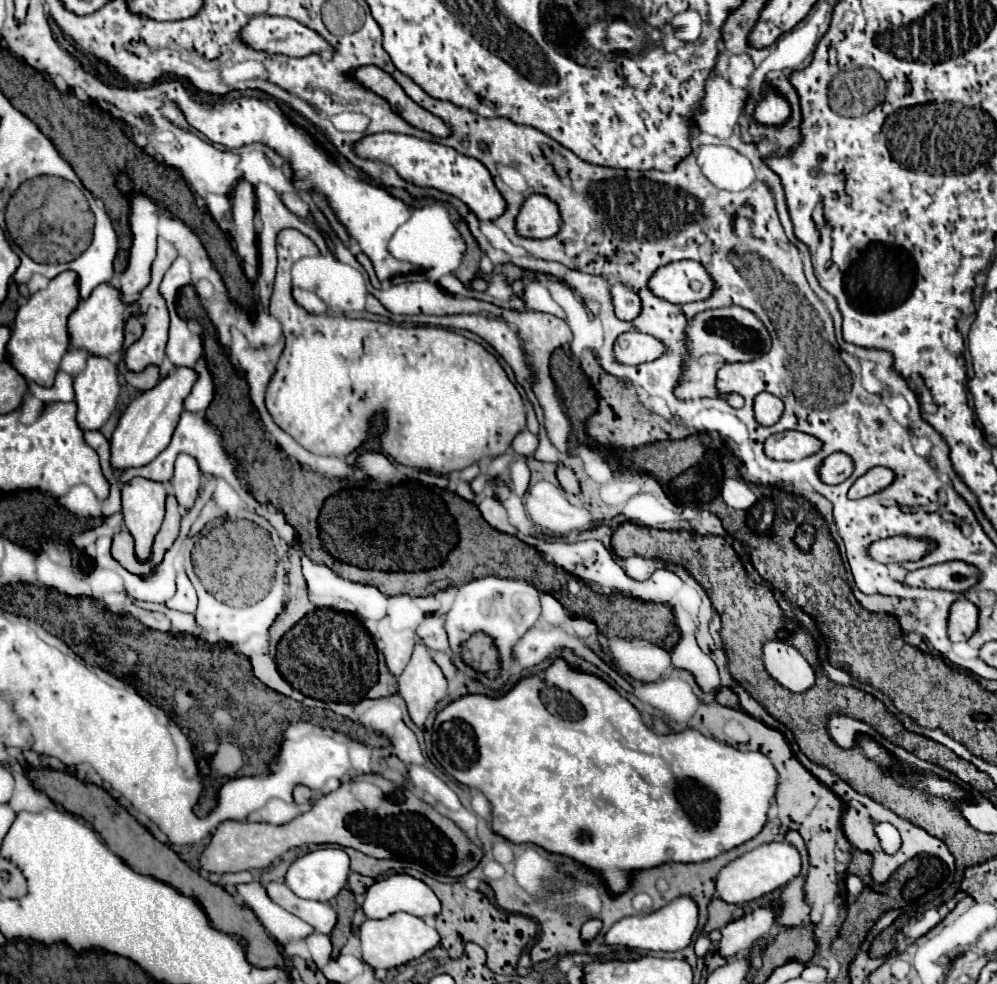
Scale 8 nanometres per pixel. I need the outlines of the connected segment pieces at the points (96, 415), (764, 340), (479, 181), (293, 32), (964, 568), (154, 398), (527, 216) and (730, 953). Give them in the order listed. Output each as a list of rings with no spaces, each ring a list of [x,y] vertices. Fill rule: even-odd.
[[[90,355],[86,369],[74,377],[74,401],[78,405],[76,421],[82,431],[98,431],[116,407],[120,393],[116,367],[106,357]]]
[[[720,307],[712,311],[702,311],[688,323],[686,335],[688,355],[684,359],[684,369],[674,395],[680,401],[692,401],[702,397],[716,397],[716,371],[724,363],[752,361],[770,349],[770,335],[762,321],[742,307]]]
[[[384,131],[384,133],[376,133],[376,135],[366,135],[360,141],[356,141],[354,153],[362,159],[382,161],[382,163],[394,167],[396,173],[404,181],[416,183],[418,187],[434,187],[452,197],[458,197],[460,201],[464,201],[470,207],[470,211],[480,221],[486,221],[486,219],[494,221],[506,209],[506,203],[504,203],[502,195],[498,193],[498,189],[490,177],[490,171],[478,159],[460,155],[452,147],[432,143],[432,141],[422,141],[422,139],[410,137],[410,135]]]
[[[252,17],[240,29],[240,41],[256,51],[306,57],[322,49],[332,49],[316,31],[290,17]]]
[[[948,561],[948,563],[908,571],[902,583],[908,587],[932,587],[932,589],[962,593],[970,589],[978,581],[978,577],[980,575],[976,567],[962,561]]]
[[[178,367],[172,375],[164,377],[156,387],[138,395],[122,413],[112,439],[110,439],[110,465],[114,471],[126,471],[130,467],[144,467],[158,457],[170,443],[180,413],[184,411],[184,399],[196,381],[196,373],[188,367]]]
[[[530,195],[524,199],[520,213],[516,215],[516,231],[522,237],[546,239],[560,229],[558,207],[544,195]]]
[[[768,905],[768,907],[760,907],[756,911],[752,911],[750,915],[728,923],[722,929],[722,939],[718,943],[718,951],[720,957],[730,959],[736,957],[744,951],[750,951],[750,947],[768,933],[768,929],[774,925],[778,917],[778,907],[776,905]]]

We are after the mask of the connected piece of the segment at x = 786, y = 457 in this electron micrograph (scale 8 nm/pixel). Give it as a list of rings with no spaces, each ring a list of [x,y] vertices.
[[[780,431],[764,441],[764,453],[776,461],[798,461],[814,455],[822,443],[800,431]]]

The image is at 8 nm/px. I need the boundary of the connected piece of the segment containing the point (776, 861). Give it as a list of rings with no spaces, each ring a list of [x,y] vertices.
[[[766,843],[734,859],[720,871],[716,879],[716,895],[730,905],[748,903],[784,887],[798,873],[800,873],[800,855],[794,847],[790,847],[788,843]]]

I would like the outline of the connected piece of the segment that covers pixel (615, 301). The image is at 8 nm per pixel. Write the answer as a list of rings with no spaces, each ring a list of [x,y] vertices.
[[[612,283],[612,305],[614,313],[622,321],[632,321],[640,313],[640,299],[622,283]]]

